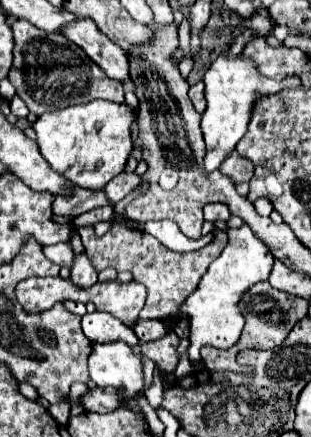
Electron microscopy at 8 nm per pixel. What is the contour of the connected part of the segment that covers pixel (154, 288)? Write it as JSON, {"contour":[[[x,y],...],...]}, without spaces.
{"contour":[[[117,223],[103,237],[95,237],[91,225],[79,227],[77,231],[85,245],[87,257],[93,261],[93,267],[97,271],[103,271],[107,267],[113,267],[117,273],[129,271],[133,275],[133,281],[147,287],[147,303],[143,311],[139,313],[141,319],[161,319],[169,315],[173,317],[173,313],[181,309],[181,301],[185,301],[185,297],[189,297],[189,293],[197,289],[197,281],[204,275],[205,267],[215,259],[215,255],[221,253],[221,249],[228,243],[227,233],[217,231],[213,241],[205,245],[203,249],[191,251],[191,253],[177,253],[161,245],[153,235],[147,235],[139,229],[125,229]]]}

